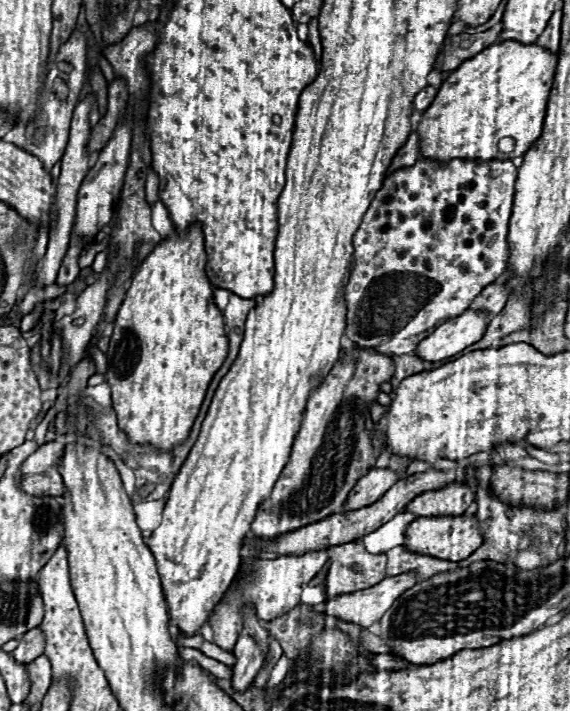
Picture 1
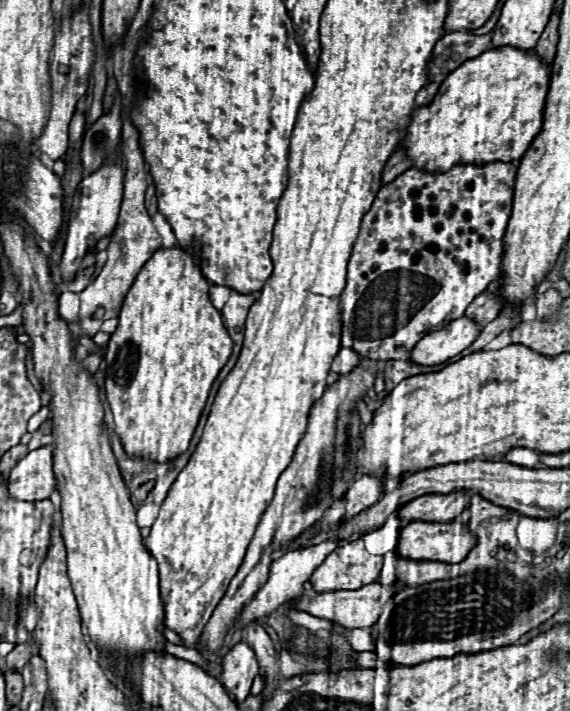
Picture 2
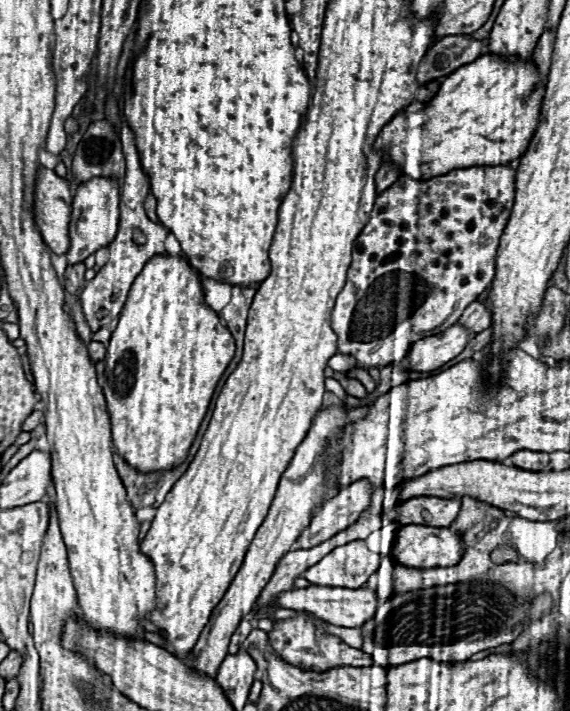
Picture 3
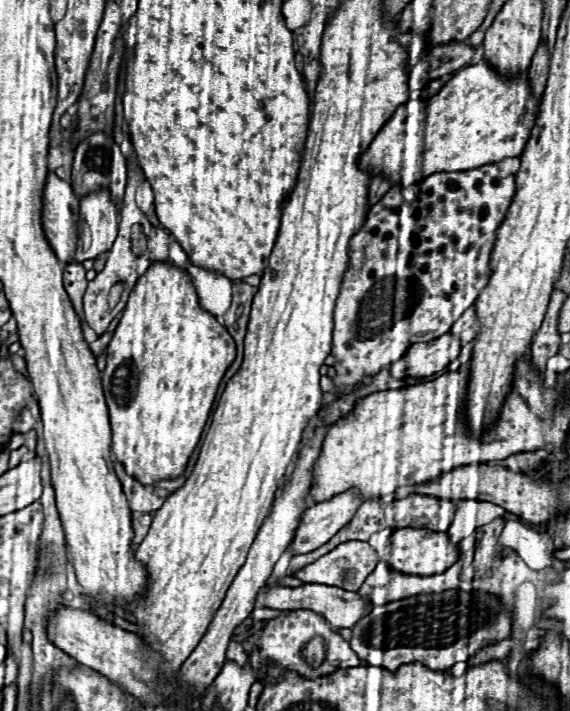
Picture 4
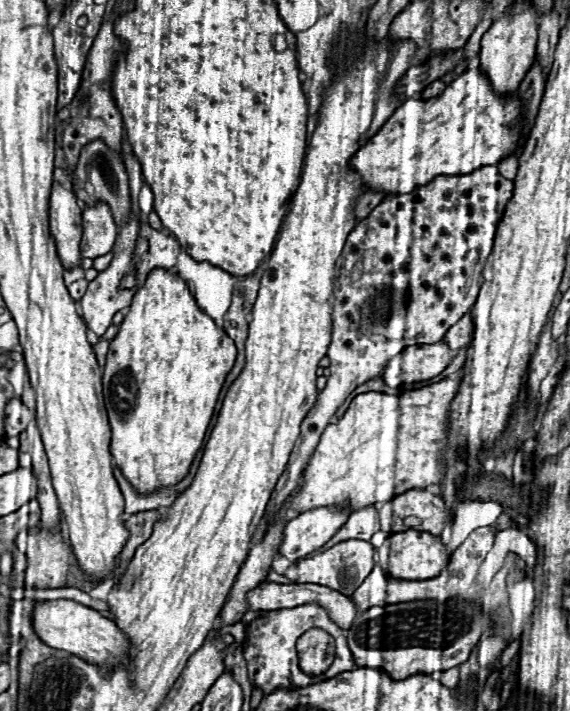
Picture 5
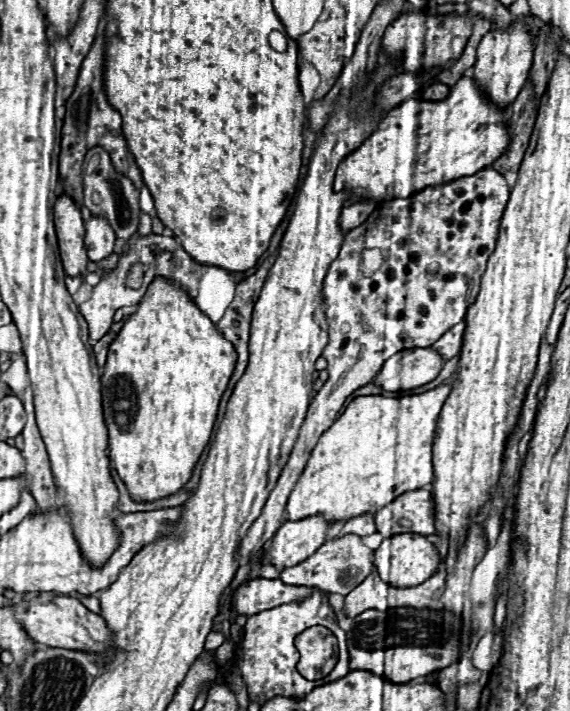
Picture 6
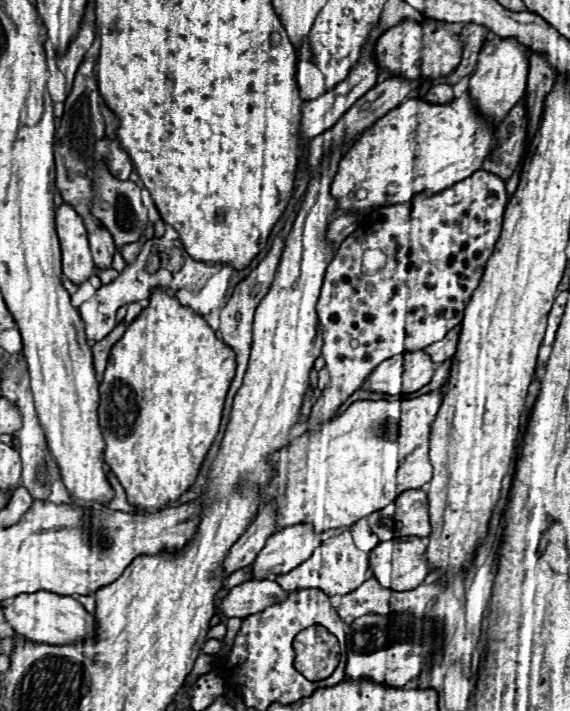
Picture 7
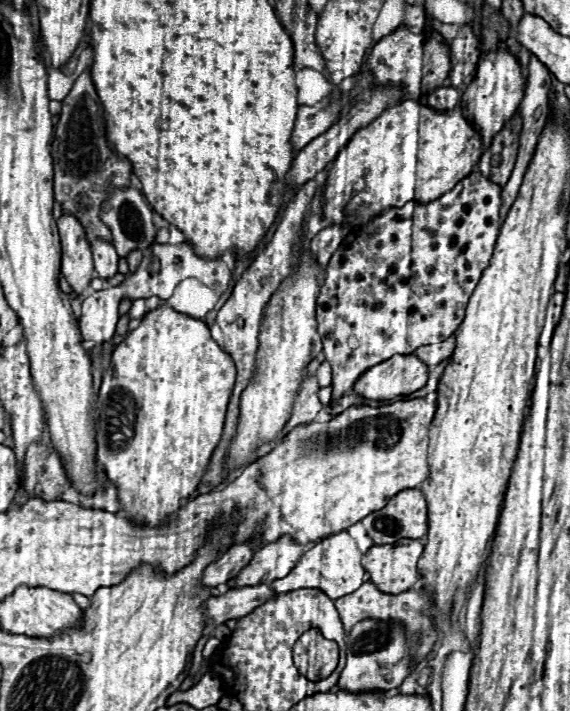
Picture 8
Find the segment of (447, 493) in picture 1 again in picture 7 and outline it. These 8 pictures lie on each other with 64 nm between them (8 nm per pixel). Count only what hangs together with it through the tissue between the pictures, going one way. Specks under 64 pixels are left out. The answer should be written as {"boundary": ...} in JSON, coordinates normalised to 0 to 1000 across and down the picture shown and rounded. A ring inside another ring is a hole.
{"boundary":[[[712,689],[695,703],[644,727],[646,740],[667,761],[686,761],[702,754],[747,757],[754,751],[751,734],[751,703],[747,695],[733,689]],[[691,729],[691,744],[658,740],[672,730]]]}

